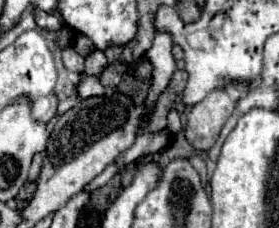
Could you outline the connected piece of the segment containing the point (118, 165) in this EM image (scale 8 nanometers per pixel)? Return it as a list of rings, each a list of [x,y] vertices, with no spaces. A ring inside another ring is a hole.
[[[168,128],[157,133],[150,133],[146,130],[142,135],[137,137],[137,140],[131,148],[122,153],[112,164],[107,166],[89,186],[85,186],[85,190],[92,192],[106,185],[115,174],[122,172],[128,163],[136,161],[142,156],[161,152],[160,150],[168,146],[169,137],[170,132]]]

